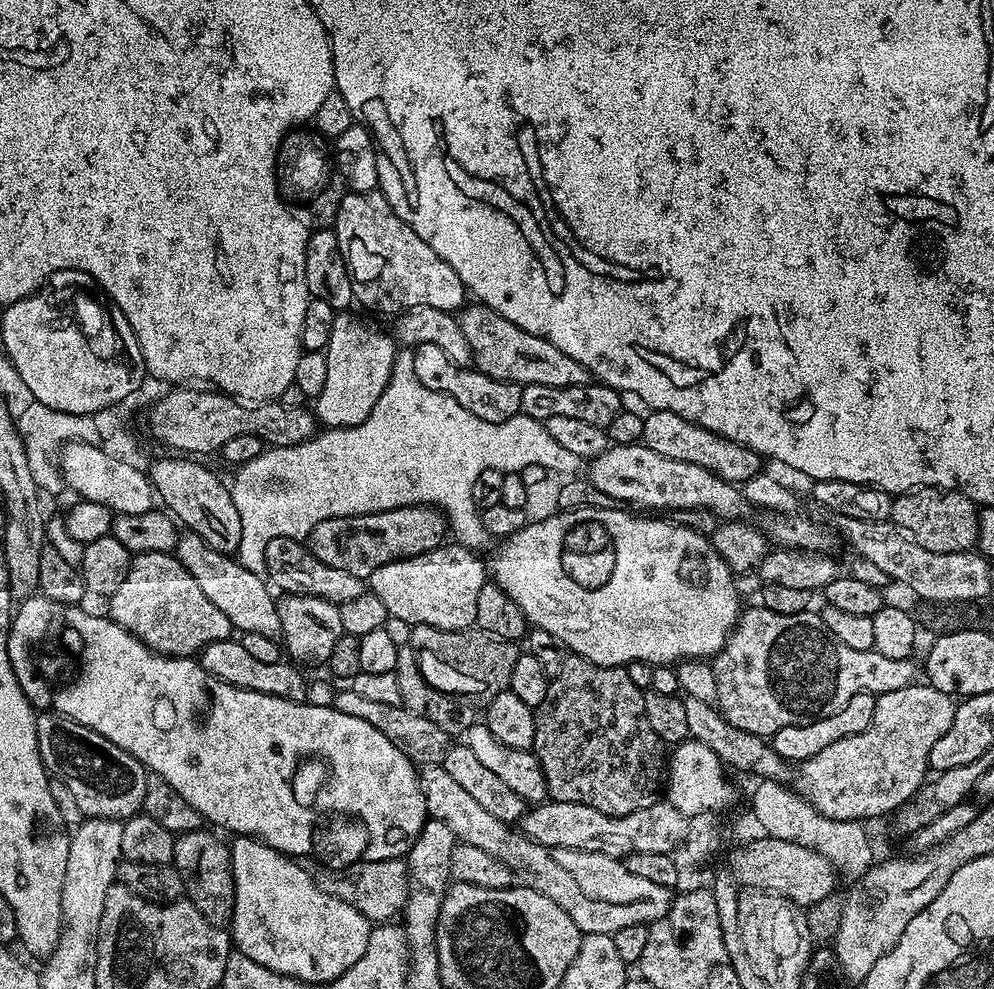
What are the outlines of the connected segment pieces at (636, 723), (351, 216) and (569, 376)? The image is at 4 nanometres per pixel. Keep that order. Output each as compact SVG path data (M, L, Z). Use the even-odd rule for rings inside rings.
M575 654L568 655L561 672L551 677L546 698L535 709L536 729L531 751L542 766L542 774L546 774L551 799L578 802L611 816L646 810L646 806L654 806L661 799L662 781L666 776L666 748L658 734L650 730L650 722L646 722L644 693L645 689L630 682L627 667L611 668Z
M379 190L375 192L353 192L345 191L342 198L342 206L338 210L338 218L334 225L334 231L338 238L338 246L342 250L344 264L352 276L352 294L355 303L369 308L372 312L393 312L399 314L409 308L433 308L443 312L455 313L463 309L466 304L466 289L458 274L446 266L414 230L386 202L386 198Z
M469 303L459 313L458 319L462 326L462 334L466 336L466 342L472 351L472 364L479 371L486 373L487 376L493 376L495 380L509 380L511 384L521 386L541 384L542 386L554 386L555 388L582 386L589 383L590 373L586 370L586 366L582 366L582 362L574 362L574 358L570 358L570 354L562 354L562 350L558 350L558 346L554 346L518 326L514 326L514 322L502 318L502 314L490 310L485 304Z

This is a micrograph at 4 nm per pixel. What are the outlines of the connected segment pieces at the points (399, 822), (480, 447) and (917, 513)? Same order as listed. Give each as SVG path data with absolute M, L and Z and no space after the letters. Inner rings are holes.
M41 594L21 599L8 628L8 653L10 666L14 666L14 678L18 678L33 708L40 712L56 712L102 734L102 738L114 742L114 746L138 758L138 762L142 762L151 775L170 782L170 786L174 786L174 790L178 790L178 794L182 794L182 798L186 798L186 802L190 802L190 806L194 806L194 810L198 810L198 814L202 814L209 825L217 824L212 826L217 829L229 828L232 834L259 838L274 851L283 852L289 858L315 858L329 868L348 868L361 860L399 860L407 857L408 851L412 849L412 841L422 830L424 821L429 819L417 765L405 752L398 750L398 746L394 746L394 742L390 742L382 730L374 730L370 722L362 722L362 718L350 718L350 714L342 714L334 706L323 708L230 686L208 673L195 659L154 654L138 637L132 636L107 615L91 616L84 606L62 604ZM351 816L360 823L360 841L357 844L348 840L347 820Z
M400 350L396 354L396 361L390 374L390 382L386 386L386 390L382 390L382 398L378 398L378 402L374 402L374 410L370 410L366 422L362 422L353 428L329 428L317 431L315 436L312 436L309 440L302 442L298 446L265 447L264 451L258 454L258 458L239 465L235 469L236 481L231 481L230 491L234 498L234 506L242 518L242 542L240 543L238 559L242 566L246 566L246 570L250 570L259 576L264 576L266 573L266 542L270 542L270 538L290 538L291 540L303 541L314 530L314 526L318 526L318 522L322 522L326 518L365 516L366 514L385 512L395 508L409 508L415 504L426 504L430 508L441 509L444 515L448 517L448 527L454 533L454 536L456 532L455 539L458 543L463 548L471 548L473 552L478 554L482 552L482 548L490 543L490 537L484 528L484 521L478 518L478 509L472 497L474 482L478 478L478 474L482 474L482 470L498 470L505 474L509 472L520 473L526 466L534 466L535 464L542 466L550 474L556 474L556 472L576 474L576 471L579 468L581 471L582 468L582 461L574 454L570 454L570 450L565 450L564 447L558 446L558 442L554 442L554 438L550 438L550 434L544 429L541 421L521 414L501 424L482 422L482 418L470 414L470 410L458 406L458 402L454 402L434 390L426 390L426 386L422 386L422 382L418 382L418 374L414 374L414 351Z
M913 488L911 492L901 492L893 499L891 523L918 546L934 550L938 554L971 552L976 548L978 506L966 494L946 488Z

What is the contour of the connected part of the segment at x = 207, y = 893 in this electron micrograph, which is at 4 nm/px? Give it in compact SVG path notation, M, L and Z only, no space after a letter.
M215 831L182 832L174 842L174 858L178 874L182 874L187 899L212 924L227 925L236 905L236 887L232 873L232 853L227 843L223 844Z

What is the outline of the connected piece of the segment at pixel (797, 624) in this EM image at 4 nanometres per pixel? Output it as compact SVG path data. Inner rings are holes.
M745 607L741 611L740 619L728 635L728 641L711 661L714 682L718 682L715 707L738 730L770 738L782 730L782 726L808 724L811 720L835 714L837 710L842 710L842 706L846 706L846 702L850 702L850 698L854 698L854 694L902 690L917 679L911 659L886 658L875 650L854 650L851 646L845 646L843 642L838 642L838 638L834 638L834 634L830 634L815 611L774 614L774 610L755 607Z

